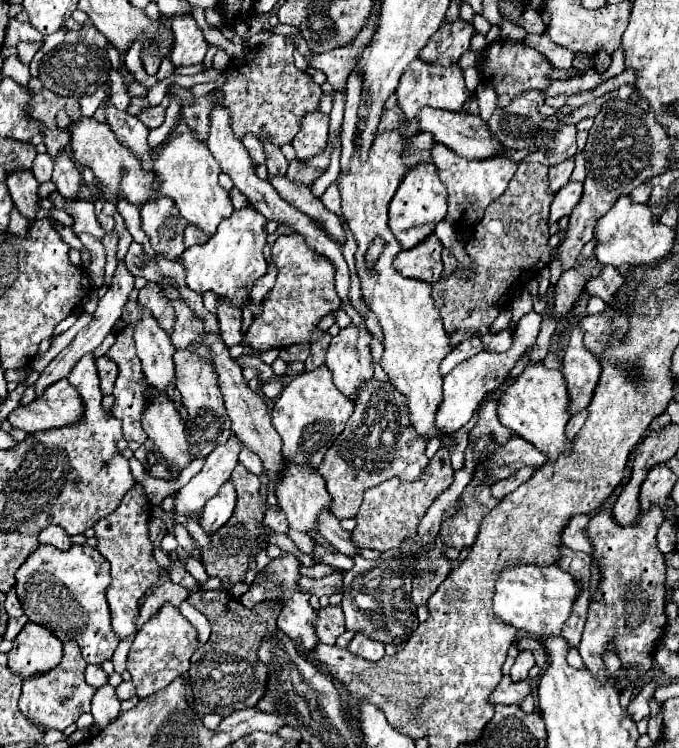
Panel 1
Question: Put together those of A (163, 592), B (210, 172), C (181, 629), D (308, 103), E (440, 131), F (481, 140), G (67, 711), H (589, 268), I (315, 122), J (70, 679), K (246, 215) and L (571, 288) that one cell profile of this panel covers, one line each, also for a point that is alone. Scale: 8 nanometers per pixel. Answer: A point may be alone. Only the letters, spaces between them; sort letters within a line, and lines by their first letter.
A
B
C
D
E F
G J
H L
I
K

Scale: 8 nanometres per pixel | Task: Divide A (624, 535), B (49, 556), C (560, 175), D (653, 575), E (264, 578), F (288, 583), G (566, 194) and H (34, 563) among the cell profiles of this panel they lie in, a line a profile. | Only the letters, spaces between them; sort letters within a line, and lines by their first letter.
A D
B H
C
E F
G

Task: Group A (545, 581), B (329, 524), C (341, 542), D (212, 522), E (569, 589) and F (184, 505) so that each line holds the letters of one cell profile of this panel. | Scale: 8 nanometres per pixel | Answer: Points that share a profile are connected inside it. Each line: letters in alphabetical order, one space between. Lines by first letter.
A E
B C
D
F

